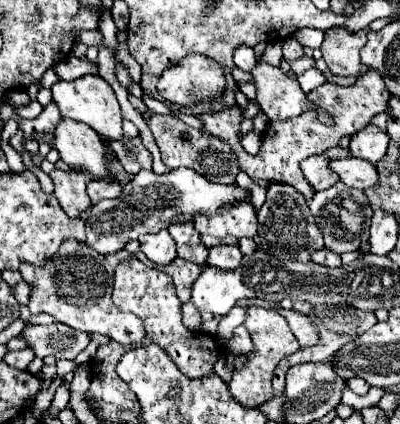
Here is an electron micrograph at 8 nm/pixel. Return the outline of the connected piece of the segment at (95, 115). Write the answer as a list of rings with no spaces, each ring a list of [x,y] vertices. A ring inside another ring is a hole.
[[[82,76],[78,80],[70,80],[70,82],[60,80],[52,86],[52,94],[54,94],[54,102],[58,104],[58,108],[62,112],[62,118],[72,118],[72,120],[84,122],[90,128],[94,128],[100,136],[104,136],[106,140],[122,138],[120,104],[114,96],[114,90],[110,88],[110,84],[106,80],[102,80],[100,76]]]

